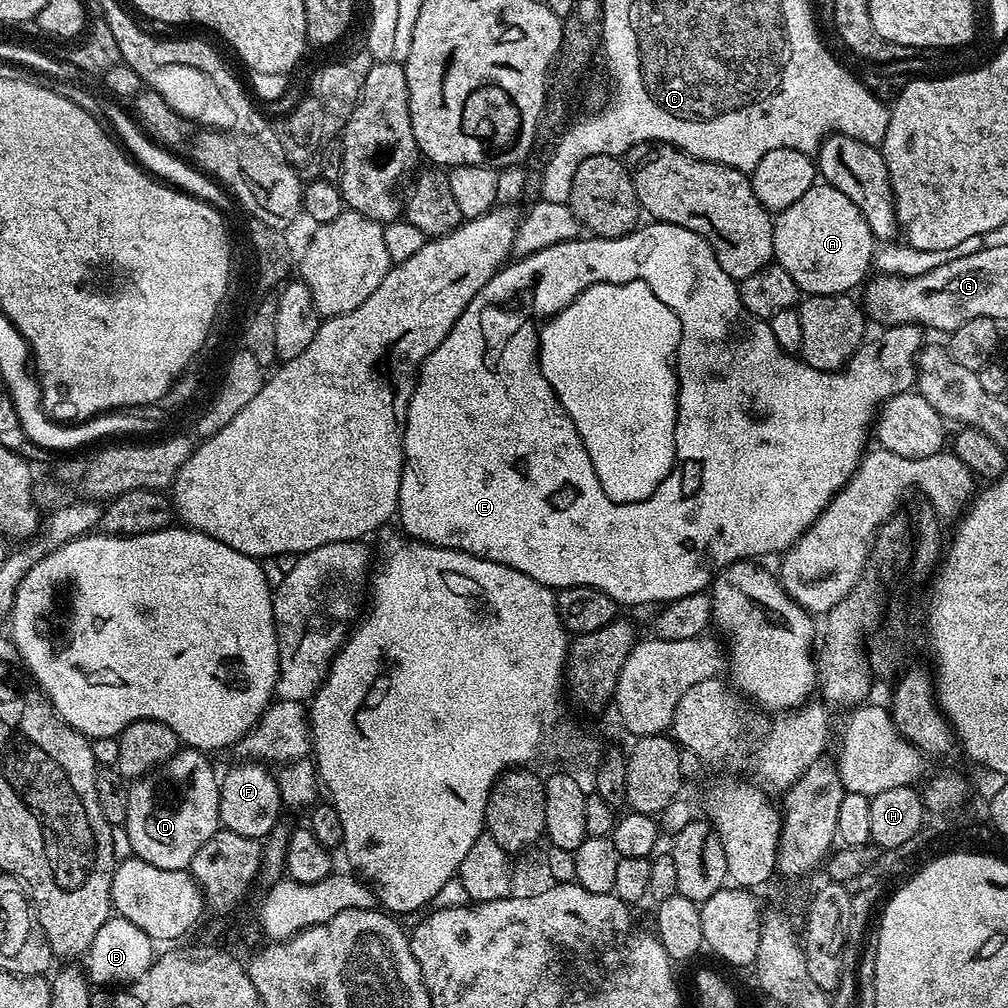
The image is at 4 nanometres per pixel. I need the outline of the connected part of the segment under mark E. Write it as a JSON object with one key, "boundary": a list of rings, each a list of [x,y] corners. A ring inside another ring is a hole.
{"boundary":[[[648,222],[643,226],[637,227],[636,231],[623,236],[622,238],[602,238],[601,236],[592,236],[591,238],[577,238],[574,240],[563,240],[561,244],[548,246],[546,250],[538,250],[529,256],[519,257],[516,264],[509,263],[507,266],[500,269],[499,272],[490,278],[490,282],[486,282],[486,286],[482,286],[482,290],[478,290],[478,294],[470,302],[470,306],[466,306],[466,310],[458,318],[458,322],[450,330],[450,334],[446,334],[446,338],[436,349],[431,352],[424,363],[420,365],[419,373],[414,381],[412,389],[412,397],[408,403],[408,420],[404,423],[404,473],[402,474],[402,482],[400,483],[400,506],[398,509],[398,521],[405,533],[411,539],[420,541],[421,544],[427,544],[433,548],[454,548],[458,552],[469,552],[471,556],[481,556],[484,560],[493,560],[499,564],[505,564],[507,568],[518,570],[522,574],[526,574],[530,578],[537,580],[539,584],[545,584],[548,588],[559,590],[569,588],[577,584],[578,586],[590,586],[602,590],[606,594],[610,594],[610,598],[616,600],[617,605],[624,604],[658,604],[657,606],[665,606],[671,602],[684,599],[688,595],[703,593],[705,589],[711,585],[716,573],[724,568],[729,568],[730,565],[737,562],[748,562],[752,556],[768,556],[771,552],[784,554],[797,539],[812,523],[818,519],[823,510],[836,496],[836,493],[843,489],[844,485],[855,473],[856,467],[860,464],[866,453],[866,449],[870,444],[870,433],[874,428],[874,421],[885,400],[894,398],[898,394],[909,391],[917,383],[917,357],[922,348],[926,344],[925,329],[919,324],[894,324],[883,329],[884,333],[877,338],[876,341],[865,342],[860,345],[860,349],[852,355],[850,362],[841,371],[838,372],[823,372],[822,370],[814,370],[808,364],[804,363],[803,359],[797,358],[795,355],[789,354],[783,348],[778,346],[778,342],[774,338],[774,334],[770,330],[767,320],[757,320],[749,316],[748,312],[742,306],[742,298],[737,281],[732,280],[726,270],[722,270],[722,266],[718,266],[718,258],[714,258],[714,250],[703,240],[698,234],[694,234],[690,230],[686,230],[682,226],[674,226],[673,224],[662,224],[659,222]],[[631,280],[641,280],[646,282],[646,286],[650,286],[650,290],[654,290],[654,294],[658,294],[658,298],[662,298],[662,302],[666,302],[666,306],[670,306],[670,310],[674,310],[674,314],[678,314],[680,319],[680,347],[678,349],[678,407],[674,412],[674,443],[676,446],[677,461],[670,475],[664,479],[658,486],[658,490],[654,490],[654,494],[650,498],[646,498],[637,504],[616,504],[610,498],[606,498],[606,494],[602,490],[602,486],[598,482],[598,474],[594,474],[594,466],[590,462],[590,454],[586,454],[586,446],[582,442],[582,438],[578,434],[578,430],[574,426],[574,422],[566,414],[566,410],[560,404],[560,399],[556,397],[554,389],[548,385],[543,374],[538,371],[538,323],[547,321],[549,318],[559,314],[564,307],[570,302],[574,302],[578,298],[580,292],[585,292],[588,289],[590,282],[597,284],[625,284]]]}

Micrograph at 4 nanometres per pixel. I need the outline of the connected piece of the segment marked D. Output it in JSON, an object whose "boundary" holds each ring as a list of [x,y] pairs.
{"boundary":[[[187,746],[181,747],[165,764],[155,772],[131,781],[128,797],[130,806],[126,810],[126,822],[122,832],[128,835],[128,844],[132,847],[131,855],[137,860],[145,860],[162,870],[184,870],[189,867],[202,847],[202,842],[220,831],[220,780],[218,772],[212,769],[203,751]]]}

